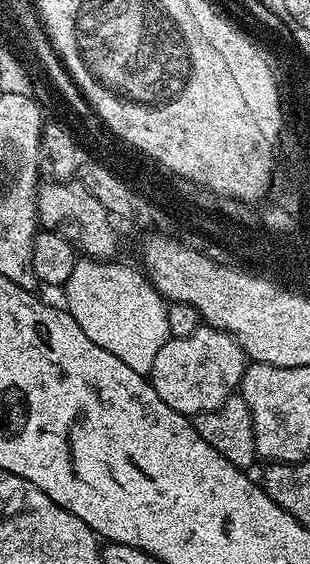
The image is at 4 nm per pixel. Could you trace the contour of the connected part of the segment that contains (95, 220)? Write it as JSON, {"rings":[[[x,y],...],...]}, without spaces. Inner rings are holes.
{"rings":[[[79,180],[45,181],[38,190],[38,222],[43,229],[53,230],[73,243],[81,255],[93,259],[112,260],[117,256],[116,242],[118,235],[109,230],[106,211],[98,204],[98,197],[87,190]]]}

